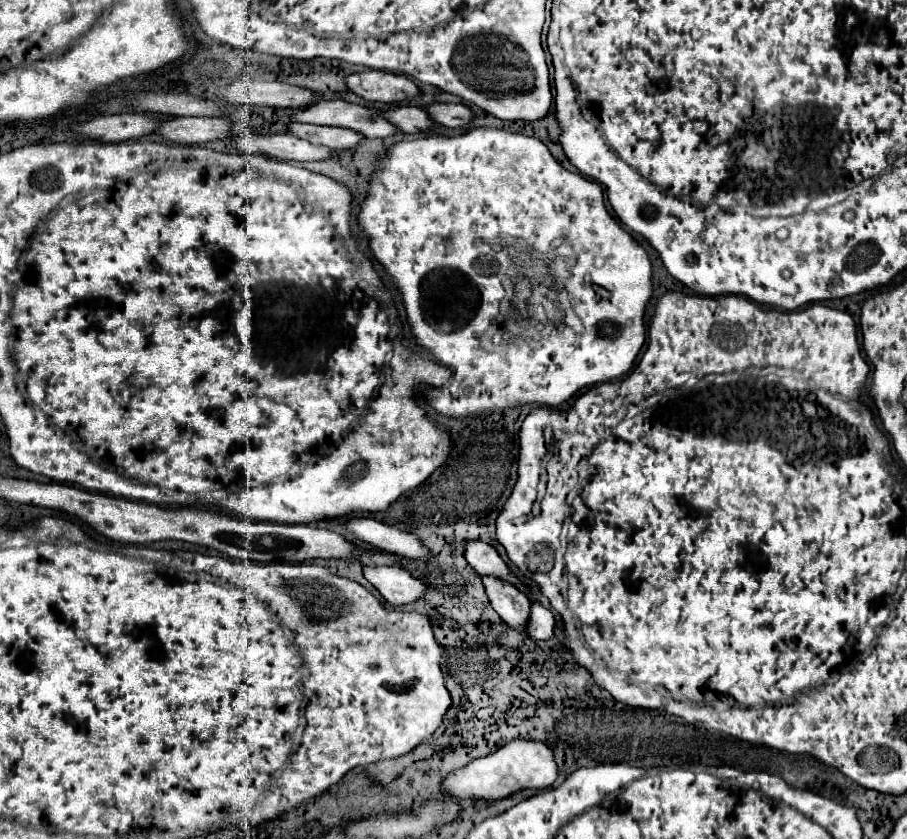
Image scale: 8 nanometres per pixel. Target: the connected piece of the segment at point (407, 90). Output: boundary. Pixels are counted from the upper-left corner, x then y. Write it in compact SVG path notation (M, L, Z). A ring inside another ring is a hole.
M367 70L361 74L351 74L347 78L349 90L363 96L369 102L385 102L385 104L399 104L415 100L421 90L419 86L409 80L407 76L383 72L383 70Z

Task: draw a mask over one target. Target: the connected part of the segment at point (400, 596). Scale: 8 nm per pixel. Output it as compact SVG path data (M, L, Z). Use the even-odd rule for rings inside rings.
M399 566L363 568L363 576L381 592L381 596L391 606L407 606L415 600L425 598L427 594L427 586Z

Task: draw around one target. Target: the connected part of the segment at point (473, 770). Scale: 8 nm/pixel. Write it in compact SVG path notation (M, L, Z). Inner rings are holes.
M517 738L513 742L507 742L497 752L477 758L465 768L459 768L451 772L443 786L447 788L447 794L455 796L457 800L469 800L469 798L483 798L483 800L499 800L505 796L511 796L519 790L539 790L547 788L557 778L557 762L553 756L553 750L545 746L545 742L537 740L525 740Z

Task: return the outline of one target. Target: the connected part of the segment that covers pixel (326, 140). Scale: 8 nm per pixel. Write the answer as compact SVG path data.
M293 122L289 126L289 132L313 144L329 146L331 150L349 150L353 146L359 146L359 142L363 140L363 136L357 134L355 130L345 130L337 126L315 126L315 124L305 124L305 122Z

